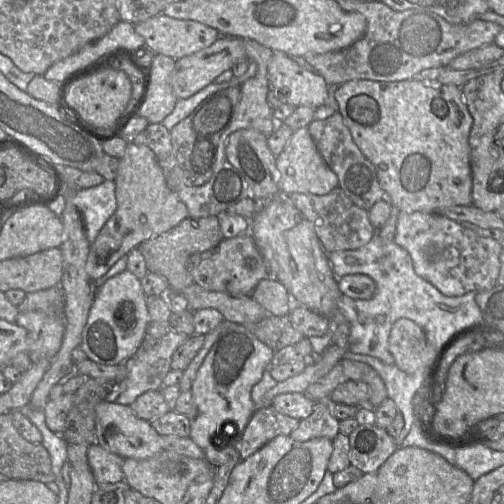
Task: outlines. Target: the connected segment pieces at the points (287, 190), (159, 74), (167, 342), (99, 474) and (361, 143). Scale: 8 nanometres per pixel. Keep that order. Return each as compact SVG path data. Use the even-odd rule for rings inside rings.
M308 127L294 130L283 151L276 157L280 194L325 195L338 187L337 175L328 167L315 145Z
M155 54L150 71L150 85L139 116L149 123L162 123L174 109L178 100L170 84L170 75L176 60L163 54Z
M168 321L150 322L141 345L135 354L124 363L126 368L125 378L115 382L112 391L106 396L105 400L131 406L141 394L151 390L161 390L164 378L171 370L172 356L188 336L190 335L176 332Z
M97 443L89 446L88 464L98 485L124 481L124 458L104 449Z
M417 78L402 81L360 79L351 80L339 85L334 92L334 98L337 103L337 112L342 115L343 120L360 151L374 165L380 187L384 190L385 196L392 206L396 206L399 210L405 212L442 212L451 206L472 204L472 172L468 139L473 118L465 104L462 88L452 84L426 83Z

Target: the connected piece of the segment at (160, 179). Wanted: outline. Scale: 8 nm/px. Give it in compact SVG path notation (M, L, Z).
M127 143L114 181L117 209L90 243L85 265L93 280L104 276L122 256L128 255L141 242L165 233L189 216L186 205L168 187L154 152L146 145Z

